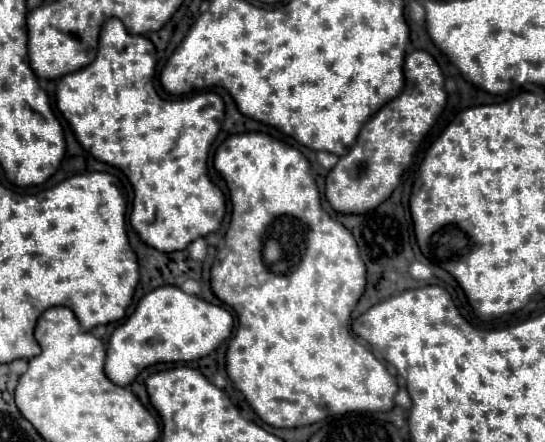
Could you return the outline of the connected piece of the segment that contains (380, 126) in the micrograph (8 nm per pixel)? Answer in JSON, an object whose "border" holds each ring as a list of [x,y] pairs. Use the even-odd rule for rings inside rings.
{"border":[[[413,51],[405,57],[405,89],[385,107],[381,107],[359,131],[355,145],[339,159],[325,179],[327,203],[347,215],[363,215],[377,209],[397,187],[403,171],[413,159],[421,139],[445,107],[443,73],[435,59],[425,51]]]}

